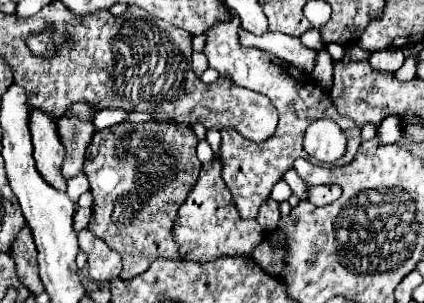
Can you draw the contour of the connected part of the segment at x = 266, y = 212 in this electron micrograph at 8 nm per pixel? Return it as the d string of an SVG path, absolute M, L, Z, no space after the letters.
M267 199L263 203L263 207L259 209L259 215L257 215L257 221L269 231L277 221L279 221L279 203L275 203L273 199Z

